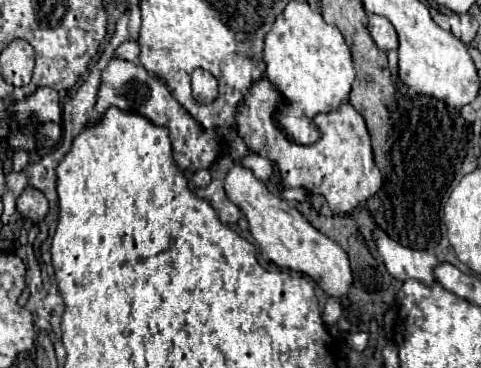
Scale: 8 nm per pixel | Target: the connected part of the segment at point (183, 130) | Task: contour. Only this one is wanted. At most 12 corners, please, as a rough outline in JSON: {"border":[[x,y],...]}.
{"border":[[114,58],[98,114],[138,112],[172,136],[180,170],[210,168],[220,144],[160,80]]}

